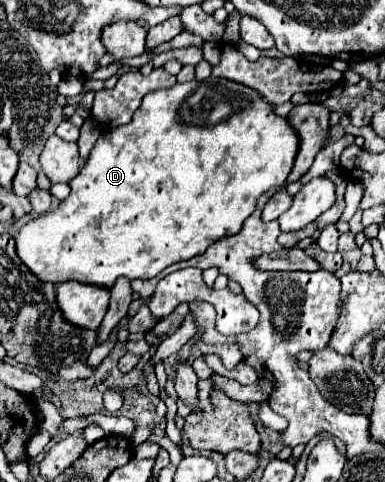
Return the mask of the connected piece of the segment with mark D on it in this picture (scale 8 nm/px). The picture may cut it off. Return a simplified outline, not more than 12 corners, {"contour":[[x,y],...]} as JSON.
{"contour":[[200,86],[102,132],[16,234],[44,282],[154,278],[282,188],[298,132],[256,90]]}

